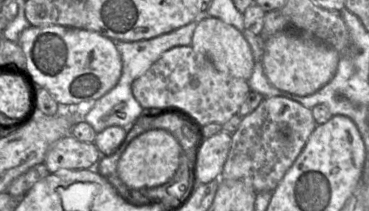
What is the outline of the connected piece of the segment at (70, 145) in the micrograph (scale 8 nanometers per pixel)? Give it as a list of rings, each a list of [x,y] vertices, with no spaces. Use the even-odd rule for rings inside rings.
[[[70,134],[49,148],[44,163],[50,173],[92,169],[101,156],[94,143],[81,142]]]

